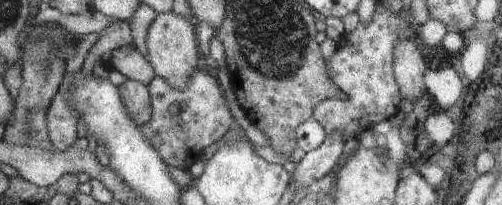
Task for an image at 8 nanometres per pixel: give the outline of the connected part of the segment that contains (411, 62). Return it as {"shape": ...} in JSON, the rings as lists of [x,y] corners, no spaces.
{"shape":[[[398,40],[393,53],[393,74],[402,99],[413,103],[427,87],[423,82],[426,64],[416,43]]]}

